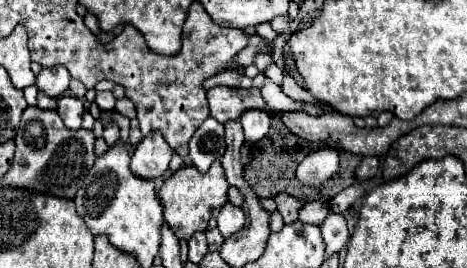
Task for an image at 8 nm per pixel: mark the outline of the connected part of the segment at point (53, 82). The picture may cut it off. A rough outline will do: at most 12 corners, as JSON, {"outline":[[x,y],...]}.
{"outline":[[65,66],[43,68],[35,86],[39,92],[61,98],[69,90]]}

